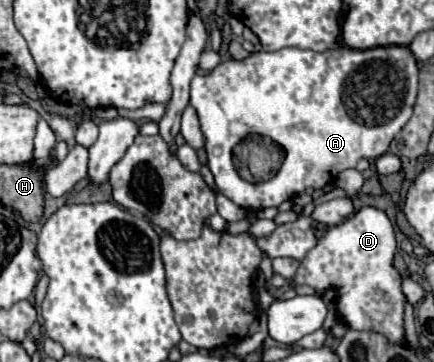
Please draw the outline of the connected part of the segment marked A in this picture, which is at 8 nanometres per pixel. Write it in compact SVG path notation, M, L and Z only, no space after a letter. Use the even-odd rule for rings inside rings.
M285 47L275 53L251 53L247 59L221 61L207 75L195 75L191 79L191 105L195 107L201 131L205 135L207 167L215 177L217 193L227 195L235 205L261 211L267 207L279 207L305 189L321 189L333 183L345 169L357 165L359 159L377 159L389 151L393 137L413 115L417 99L417 59L409 47L373 47L373 49L331 49L323 53L305 51L297 47ZM249 135L261 135L273 139L281 151L283 161L275 177L267 183L249 183L239 177L231 153L237 143Z

